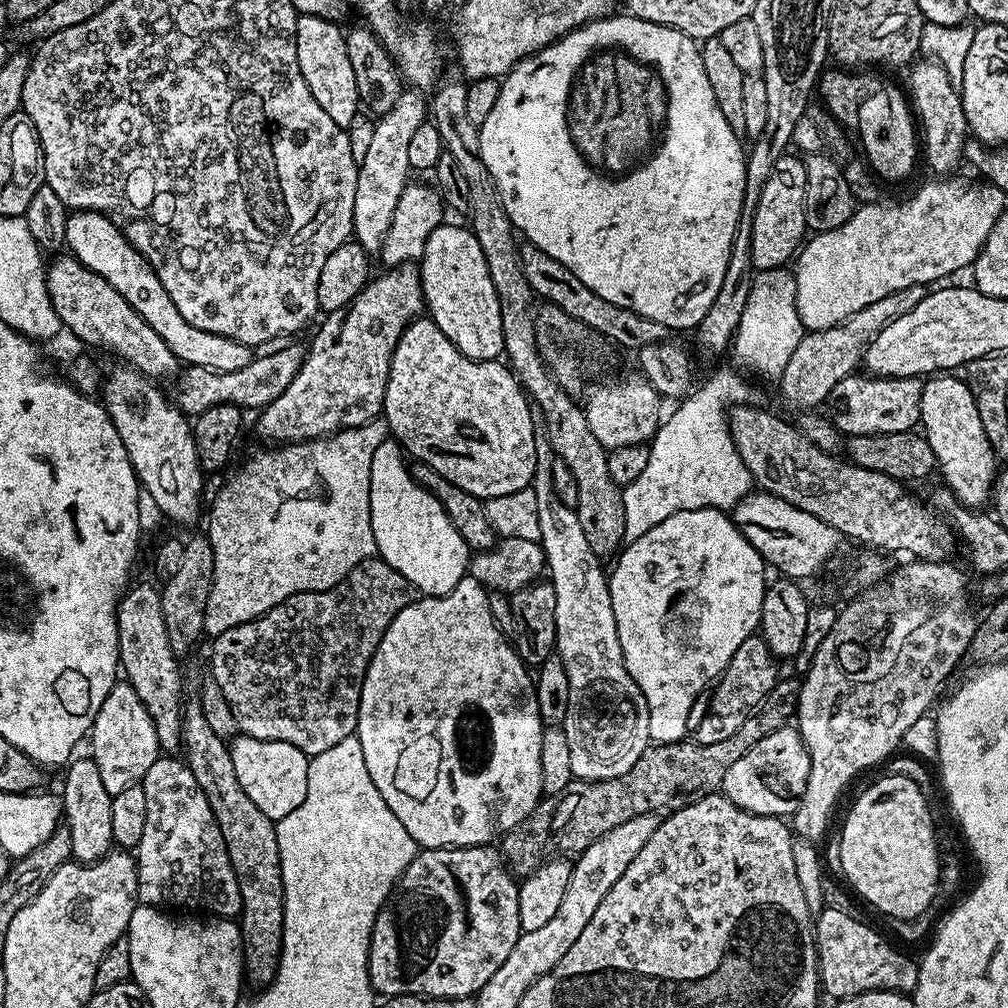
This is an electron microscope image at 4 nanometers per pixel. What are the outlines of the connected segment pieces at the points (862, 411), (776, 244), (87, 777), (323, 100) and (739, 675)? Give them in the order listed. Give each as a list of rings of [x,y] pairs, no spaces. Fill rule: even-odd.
[[[871,374],[848,375],[830,391],[826,401],[826,415],[836,431],[845,437],[852,435],[894,434],[896,431],[911,432],[920,422],[920,403],[924,380],[915,376],[898,378],[897,376],[874,376]]]
[[[796,154],[780,156],[762,187],[754,214],[753,236],[750,238],[750,258],[756,272],[785,267],[797,255],[806,240],[807,172],[803,159]],[[805,234],[805,236],[804,236]]]
[[[90,758],[73,759],[67,765],[68,773],[64,776],[64,792],[62,791],[62,820],[70,830],[71,859],[82,864],[93,864],[113,851],[112,842],[111,794],[98,775],[98,766]]]
[[[300,16],[296,22],[296,53],[300,73],[306,78],[306,86],[310,86],[310,94],[314,94],[314,102],[318,102],[340,128],[347,130],[362,105],[346,54],[345,33],[340,26],[321,16]]]
[[[753,634],[738,646],[734,658],[730,658],[728,669],[720,675],[720,679],[715,681],[712,692],[712,705],[708,708],[708,713],[700,720],[700,729],[697,730],[695,739],[702,744],[710,742],[722,742],[722,738],[730,738],[742,722],[755,710],[770,694],[770,690],[775,686],[778,673],[776,673],[777,657],[773,656],[766,646],[764,637]],[[716,688],[716,689],[715,689]]]

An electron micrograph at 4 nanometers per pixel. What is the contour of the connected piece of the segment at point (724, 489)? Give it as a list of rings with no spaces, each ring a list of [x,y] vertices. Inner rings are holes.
[[[716,372],[704,385],[697,387],[679,405],[677,412],[667,413],[666,419],[656,430],[656,435],[650,441],[646,470],[634,478],[623,489],[624,509],[626,510],[626,526],[624,527],[625,541],[631,542],[642,538],[646,530],[654,530],[658,522],[666,522],[670,514],[678,514],[686,510],[699,508],[718,508],[731,510],[745,496],[753,491],[752,475],[746,470],[738,450],[734,446],[732,436],[728,432],[728,418],[726,409],[749,399],[748,388],[740,376],[732,372]]]

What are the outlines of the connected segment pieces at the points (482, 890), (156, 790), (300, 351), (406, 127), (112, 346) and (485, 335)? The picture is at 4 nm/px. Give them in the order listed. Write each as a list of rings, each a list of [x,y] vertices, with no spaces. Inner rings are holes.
[[[495,847],[425,848],[417,851],[410,866],[406,866],[406,870],[393,886],[392,893],[381,906],[380,913],[376,915],[376,921],[372,927],[372,936],[368,939],[368,981],[372,983],[373,993],[384,998],[389,996],[423,996],[433,1000],[458,1000],[475,997],[480,988],[486,986],[486,982],[490,982],[494,970],[498,970],[498,966],[502,966],[502,962],[506,962],[506,958],[510,958],[510,950],[514,950],[514,942],[518,942],[521,933],[518,922],[519,893],[519,883],[514,879],[513,873],[506,867],[501,853]]]
[[[161,755],[154,762],[154,766],[150,766],[150,770],[146,770],[142,787],[146,794],[146,827],[142,829],[142,842],[134,849],[136,858],[136,895],[139,903],[144,906],[168,906],[164,904],[173,904],[176,910],[200,910],[196,908],[205,908],[205,913],[211,914],[216,918],[236,918],[240,915],[240,891],[238,890],[238,882],[234,870],[230,866],[230,858],[226,854],[226,842],[222,842],[222,830],[218,830],[218,822],[214,818],[214,810],[210,810],[210,802],[206,802],[206,794],[202,794],[202,790],[198,786],[198,782],[194,778],[194,774],[189,770],[187,763],[183,759],[177,760],[171,755]]]
[[[288,342],[282,350],[257,355],[246,366],[233,372],[216,372],[213,368],[185,367],[178,376],[180,385],[176,388],[176,396],[174,395],[175,403],[181,412],[192,418],[210,410],[210,406],[219,404],[234,404],[241,410],[247,410],[247,408],[262,410],[270,402],[274,402],[274,398],[278,398],[278,394],[282,394],[282,390],[286,390],[290,382],[294,382],[294,374],[298,374],[302,366],[305,351],[303,343],[300,345]]]
[[[404,90],[394,108],[375,121],[374,138],[367,148],[366,158],[358,166],[352,231],[355,243],[362,245],[369,254],[376,254],[388,231],[394,227],[394,210],[398,210],[398,200],[410,183],[410,137],[418,126],[426,123],[426,100],[419,94],[416,90]]]
[[[60,254],[55,258],[57,260],[53,264],[47,265],[44,277],[48,287],[48,300],[54,306],[61,325],[67,331],[69,328],[84,344],[93,344],[96,348],[109,348],[114,355],[124,359],[121,361],[125,365],[135,368],[144,376],[157,378],[156,376],[173,375],[172,377],[175,377],[177,375],[178,361],[170,350],[170,346],[166,346],[166,342],[162,338],[158,338],[154,326],[150,326],[150,322],[143,320],[132,309],[130,302],[126,302],[126,298],[122,298],[122,294],[118,294],[118,290],[114,290],[114,286],[110,286],[110,282],[106,282],[106,278],[102,278],[96,272],[91,272],[81,260],[71,254]]]
[[[441,222],[434,234],[430,234],[418,267],[424,307],[438,330],[442,330],[466,358],[500,360],[504,356],[502,310],[494,282],[490,282],[486,254],[482,254],[482,246],[478,246],[471,227],[459,228],[456,224]]]

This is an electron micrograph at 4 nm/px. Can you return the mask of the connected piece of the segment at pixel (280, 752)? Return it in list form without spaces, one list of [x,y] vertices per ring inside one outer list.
[[[240,734],[231,741],[230,751],[234,774],[238,774],[238,786],[246,790],[246,798],[250,798],[250,802],[254,802],[254,806],[258,806],[258,810],[262,810],[266,818],[278,822],[286,818],[286,814],[302,806],[306,798],[310,758],[305,752],[298,750],[298,746],[290,746],[290,742],[259,740]]]

